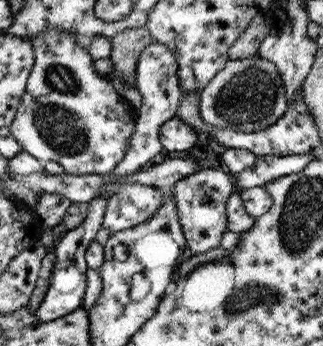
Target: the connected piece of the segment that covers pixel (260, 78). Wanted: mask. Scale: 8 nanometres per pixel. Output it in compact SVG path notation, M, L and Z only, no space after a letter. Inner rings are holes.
M253 55L245 59L227 59L209 83L199 92L199 116L208 126L231 128L251 133L271 126L287 109L283 81L269 59Z

